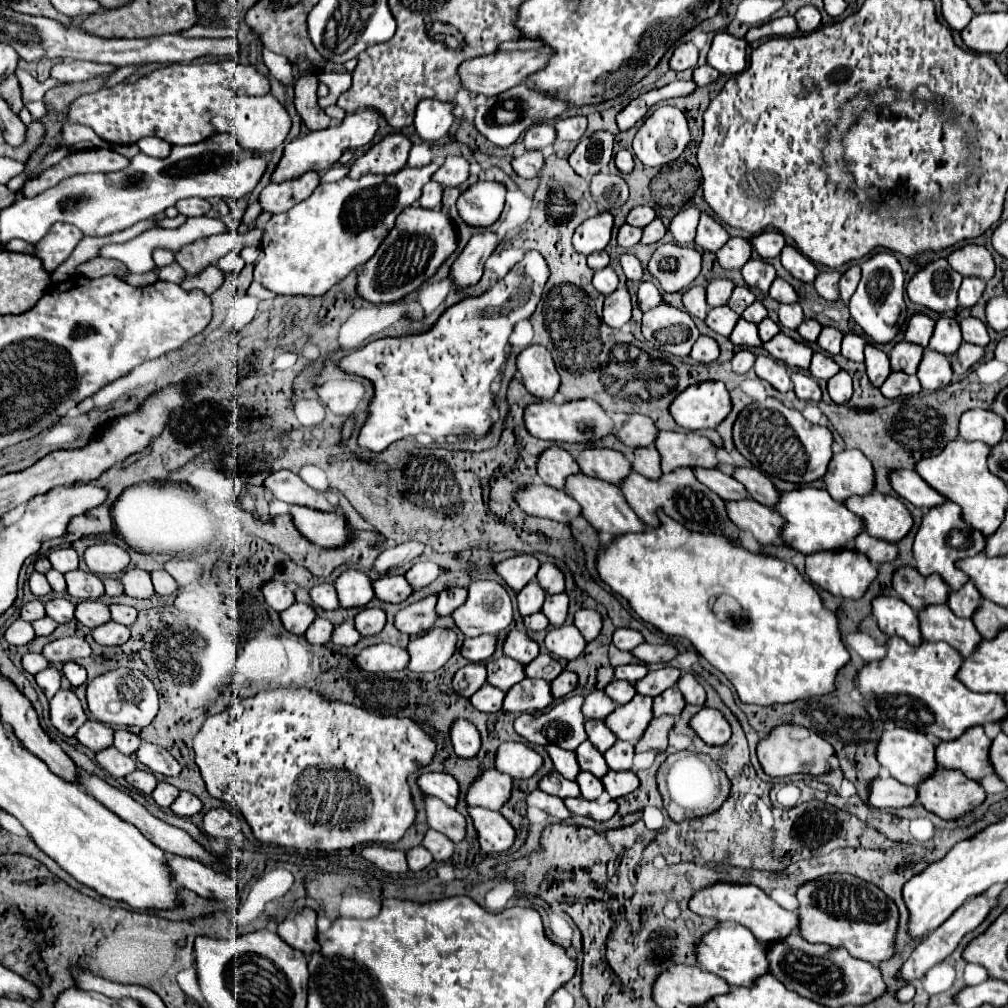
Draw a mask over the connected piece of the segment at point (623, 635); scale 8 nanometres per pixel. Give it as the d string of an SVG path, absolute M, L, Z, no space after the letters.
M617 628L615 634L613 634L613 644L619 650L633 650L641 642L645 642L643 636L637 630L631 630L631 628Z

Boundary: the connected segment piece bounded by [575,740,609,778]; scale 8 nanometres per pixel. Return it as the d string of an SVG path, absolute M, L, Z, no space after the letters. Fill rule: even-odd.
M585 740L583 744L579 744L577 750L575 750L575 754L577 754L579 768L591 772L597 778L601 778L609 770L607 764L605 764L605 760L603 760L603 754L599 754L599 750L589 740Z

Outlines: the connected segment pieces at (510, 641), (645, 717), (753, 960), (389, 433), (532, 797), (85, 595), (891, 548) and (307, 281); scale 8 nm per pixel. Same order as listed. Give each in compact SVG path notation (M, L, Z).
M511 630L503 642L503 654L521 664L529 664L539 654L539 646L523 630Z
M635 694L631 702L627 702L623 706L617 706L605 718L605 724L619 740L635 742L635 740L639 740L639 736L643 736L647 724L653 718L651 704L653 704L651 696Z
M717 924L709 932L705 932L695 944L695 960L701 968L723 978L731 986L751 986L755 976L767 972L765 946L757 942L747 928L737 924Z
M535 250L527 252L521 262L517 262L505 278L497 280L493 288L489 288L479 298L465 298L463 302L447 308L437 324L419 336L407 338L383 338L369 342L367 346L355 350L353 354L345 356L339 366L345 372L365 376L375 386L375 398L369 406L369 418L359 432L359 446L369 448L373 452L385 450L391 442L415 436L415 434L429 434L433 440L441 440L451 434L465 434L473 430L475 434L483 436L491 428L491 418L487 408L493 406L493 392L491 382L499 376L499 368L505 362L509 334L515 322L529 318L535 312L535 306L543 294L547 282L547 264L543 256Z
M539 788L533 790L529 796L527 796L527 806L537 806L541 810L545 810L547 814L555 816L557 820L567 820L571 816L571 812L565 808L563 800L557 798L557 796L551 796L551 794L545 794L541 792Z
M73 570L65 574L67 592L79 600L97 600L103 594L103 582L97 574L85 570Z
M867 532L857 534L855 540L853 540L853 546L855 546L857 552L865 554L871 560L871 564L875 564L875 566L881 564L881 562L891 562L897 556L897 546L895 544L873 538L873 536L867 536Z
M437 164L423 166L423 168L403 168L395 174L389 176L375 176L367 174L361 176L359 180L343 178L339 182L331 184L319 184L315 192L293 206L287 212L275 214L267 224L265 224L265 236L263 236L263 248L261 256L255 266L255 280L261 282L267 290L275 294L305 294L305 296L321 296L329 288L333 288L337 282L341 282L353 268L365 264L379 244L385 240L389 230L395 224L395 218L401 214L403 208L411 206L417 202L421 188L431 180L433 172L437 170Z

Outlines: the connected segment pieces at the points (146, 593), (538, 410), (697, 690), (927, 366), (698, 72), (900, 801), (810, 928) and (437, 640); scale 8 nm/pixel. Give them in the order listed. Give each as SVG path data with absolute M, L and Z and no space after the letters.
M135 568L127 570L121 576L121 584L125 588L125 594L133 596L133 598L149 598L155 594L149 572L145 572L145 570L135 570Z
M537 400L525 406L525 428L531 436L551 442L579 442L579 444L593 444L605 434L613 432L611 418L603 412L603 408L593 400L571 400L565 404L553 404L549 400Z
M681 674L679 682L677 682L677 688L681 690L681 694L683 694L683 698L685 698L687 704L699 704L699 706L703 706L703 702L705 702L705 690L703 690L703 686L691 674Z
M925 350L923 360L917 368L917 378L925 390L939 390L947 386L953 378L953 370L949 364L949 358L935 352L935 350Z
M709 64L699 66L699 68L693 70L693 82L695 82L697 86L707 86L709 82L717 80L717 76L719 76L719 72L717 72L715 68L711 68Z
M877 776L869 782L869 806L873 808L901 808L915 804L917 790L897 782L891 776Z
M825 874L817 880L803 882L797 888L795 898L799 902L799 936L807 942L845 948L853 958L871 964L891 958L899 912L881 888L851 874Z
M431 628L423 636L409 642L409 670L411 672L433 672L441 668L455 652L457 636L453 630Z

